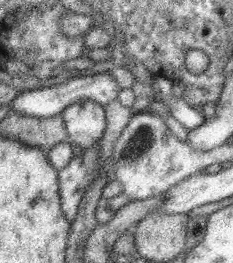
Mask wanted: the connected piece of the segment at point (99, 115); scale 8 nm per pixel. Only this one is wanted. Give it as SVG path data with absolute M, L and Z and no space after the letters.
M82 100L66 106L61 115L68 133L68 140L80 148L92 148L101 140L107 127L108 106L96 104L92 100Z

